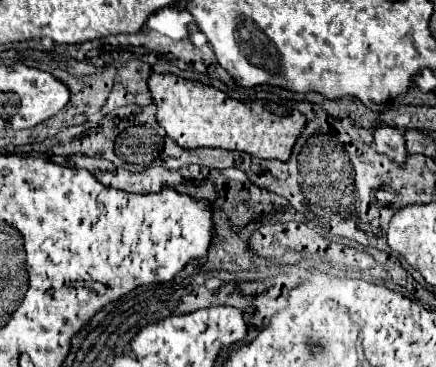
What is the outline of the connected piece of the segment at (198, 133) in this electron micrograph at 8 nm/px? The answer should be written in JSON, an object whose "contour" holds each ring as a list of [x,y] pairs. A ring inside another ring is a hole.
{"contour":[[[150,73],[148,89],[156,103],[158,125],[184,149],[220,147],[246,151],[260,159],[288,161],[306,123],[306,117],[298,109],[262,99],[256,99],[256,103],[242,103],[212,85],[180,79],[170,73]]]}

